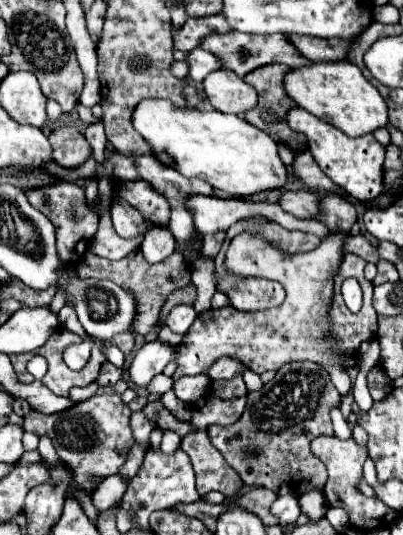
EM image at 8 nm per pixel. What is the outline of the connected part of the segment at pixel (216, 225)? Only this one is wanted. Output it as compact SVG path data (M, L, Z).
M188 195L184 199L184 207L192 213L192 219L194 219L194 227L198 233L210 233L210 235L216 235L220 231L228 231L236 221L240 221L240 217L250 217L254 213L260 213L260 215L268 215L270 219L274 219L278 225L282 225L284 229L298 229L298 231L306 231L306 233L316 233L318 237L324 237L328 233L328 229L316 221L316 219L298 219L298 217L292 217L290 213L282 211L280 205L270 205L270 203L250 203L246 199L220 199L220 197L214 197L214 195Z

